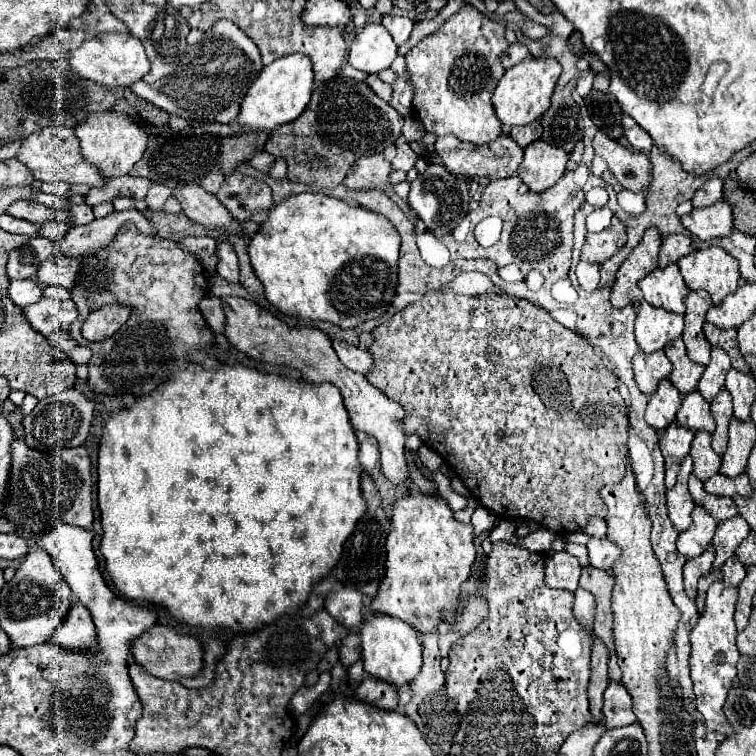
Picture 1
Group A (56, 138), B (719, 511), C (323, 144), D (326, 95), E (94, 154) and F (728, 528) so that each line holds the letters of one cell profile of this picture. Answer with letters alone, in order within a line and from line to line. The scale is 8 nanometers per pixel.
A
B
C D
E
F

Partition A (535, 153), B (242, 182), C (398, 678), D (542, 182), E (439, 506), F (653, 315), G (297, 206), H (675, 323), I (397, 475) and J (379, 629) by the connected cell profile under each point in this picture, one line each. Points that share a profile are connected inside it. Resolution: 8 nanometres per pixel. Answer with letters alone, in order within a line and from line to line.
A D
B
C J
E
F H
G
I

